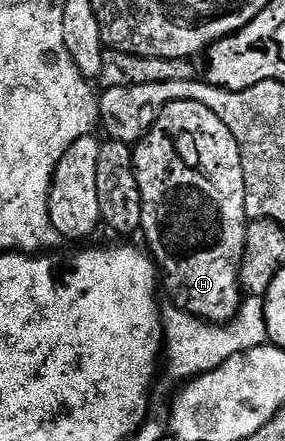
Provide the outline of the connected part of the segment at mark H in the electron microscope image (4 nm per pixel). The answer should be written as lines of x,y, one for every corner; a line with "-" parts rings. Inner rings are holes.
169,102
159,113
159,119
140,142
134,143
135,175
141,188
141,235
147,243
156,267
165,279
165,286
171,289
175,297
174,305
194,318
201,318
212,324
227,324
238,314
239,307
245,301
245,291
239,280
241,264
245,256
245,240
249,219
245,212
245,182
244,166
241,160
240,148
233,132
225,128
225,120
217,116
205,104
200,102
-
183,126
189,130
189,152
193,152
193,136
197,134
215,134
215,138
199,138
199,152
213,150
217,160
211,156
204,167
194,162
192,155
182,150
177,144
177,134
183,132

